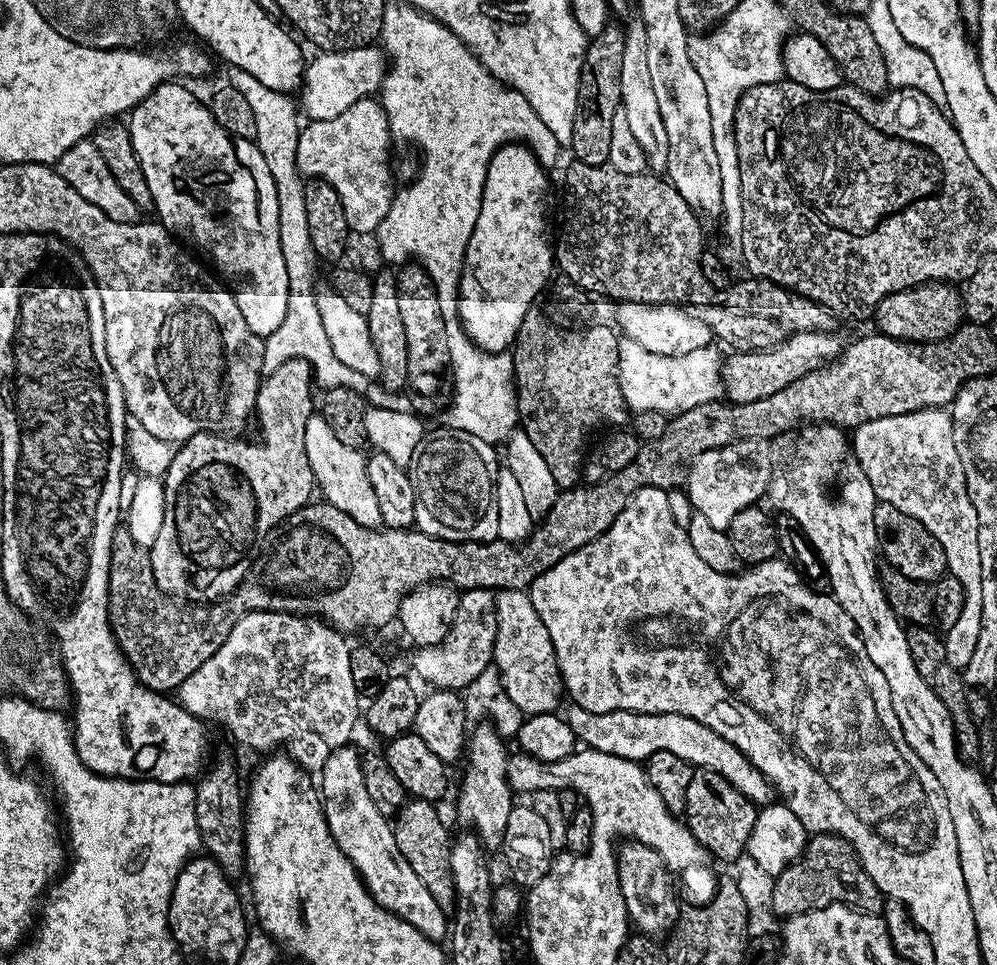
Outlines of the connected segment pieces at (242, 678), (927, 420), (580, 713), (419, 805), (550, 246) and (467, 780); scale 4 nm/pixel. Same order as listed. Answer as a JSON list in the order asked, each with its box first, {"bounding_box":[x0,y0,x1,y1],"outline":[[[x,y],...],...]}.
[{"bounding_box":[178,612,362,770],"outline":[[[249,612],[245,615],[248,620],[245,620],[243,616],[238,618],[234,630],[230,630],[230,638],[226,638],[226,642],[222,642],[222,646],[218,646],[218,654],[206,658],[206,662],[202,662],[202,666],[198,666],[198,670],[194,670],[194,674],[190,674],[190,678],[186,678],[186,682],[180,684],[178,689],[179,704],[198,720],[208,722],[211,721],[211,716],[217,716],[221,726],[238,743],[245,744],[248,748],[257,748],[260,752],[265,751],[264,753],[269,750],[283,749],[301,768],[305,770],[323,769],[326,758],[330,758],[330,754],[334,754],[334,750],[345,747],[351,741],[348,739],[351,738],[352,731],[356,728],[356,719],[359,716],[361,719],[362,716],[362,698],[356,693],[354,677],[350,674],[350,654],[352,653],[350,644],[344,641],[347,639],[340,638],[336,645],[332,645],[334,632],[332,625],[315,616],[294,612],[275,612],[272,616],[260,616],[260,620],[256,620],[256,616],[252,616]]]},{"bounding_box":[852,408,981,579],"outline":[[[921,408],[904,415],[880,416],[866,420],[852,434],[853,457],[860,465],[877,501],[894,506],[900,513],[920,521],[942,545],[947,571],[960,579],[976,578],[980,574],[981,550],[978,545],[978,514],[966,490],[965,470],[954,444],[951,413],[945,409]]]},{"bounding_box":[566,706,773,806],"outline":[[[575,706],[569,709],[569,712],[566,712],[566,719],[581,745],[598,750],[602,754],[614,754],[618,758],[637,762],[646,762],[659,752],[678,754],[678,758],[696,768],[709,768],[722,774],[726,782],[733,784],[753,804],[763,806],[773,803],[772,783],[734,745],[726,742],[722,734],[710,730],[710,726],[702,726],[702,722],[694,718],[677,712],[588,712]]]},{"bounding_box":[392,799,456,914],"outline":[[[409,799],[396,813],[392,833],[394,842],[398,842],[398,850],[402,850],[402,858],[406,858],[410,866],[414,866],[414,874],[422,878],[434,902],[438,902],[438,906],[445,914],[451,914],[456,909],[454,874],[450,868],[450,850],[454,836],[453,833],[448,833],[448,828],[436,808],[439,807],[433,801]]]},{"bounding_box":[458,142,554,352],"outline":[[[519,142],[503,144],[492,156],[492,162],[488,167],[478,222],[474,226],[474,234],[470,234],[470,242],[464,255],[464,270],[460,274],[460,294],[458,297],[459,325],[464,329],[464,333],[484,352],[507,352],[515,345],[516,335],[520,332],[526,314],[537,303],[536,295],[543,290],[548,275],[554,272],[554,244],[551,239],[548,241],[548,216],[544,213],[544,195],[548,192],[548,176],[544,172],[547,172],[545,165],[541,164],[539,158],[532,153],[532,149],[527,144]]]},{"bounding_box":[456,722,515,848],"outline":[[[490,722],[479,723],[473,730],[474,734],[469,735],[466,746],[466,758],[468,756],[468,768],[460,786],[460,794],[458,796],[458,804],[456,812],[459,820],[464,824],[463,827],[471,828],[479,836],[481,843],[485,847],[496,848],[501,847],[504,843],[506,825],[510,817],[511,810],[515,807],[514,791],[511,789],[507,778],[507,764],[509,759],[509,749],[506,750],[505,739],[499,735],[497,729]]]}]

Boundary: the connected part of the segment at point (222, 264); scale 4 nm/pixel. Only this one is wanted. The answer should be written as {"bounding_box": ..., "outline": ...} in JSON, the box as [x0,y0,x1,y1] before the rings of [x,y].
{"bounding_box":[128,82,290,338],"outline":[[[180,82],[159,84],[141,104],[132,109],[130,123],[128,124],[128,132],[132,136],[134,150],[138,154],[140,169],[142,174],[146,174],[146,186],[150,186],[150,194],[156,203],[155,215],[160,215],[157,216],[159,223],[163,224],[169,232],[177,237],[185,236],[192,244],[200,244],[201,250],[216,263],[217,270],[215,269],[215,271],[222,277],[223,283],[227,285],[232,297],[238,302],[238,310],[242,310],[242,318],[246,318],[246,326],[250,326],[250,330],[255,336],[265,338],[274,334],[278,326],[282,324],[282,320],[286,318],[287,294],[290,293],[286,263],[282,256],[282,244],[279,242],[278,193],[275,190],[274,177],[270,174],[270,169],[266,166],[262,151],[259,150],[255,142],[233,139],[226,130],[222,130],[222,126],[218,126],[218,122],[212,117],[212,112],[207,103],[199,100],[190,89],[183,88],[182,85],[176,83]]]}

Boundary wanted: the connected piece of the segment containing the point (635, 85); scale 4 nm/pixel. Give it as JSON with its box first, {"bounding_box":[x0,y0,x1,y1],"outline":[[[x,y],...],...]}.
{"bounding_box":[620,18,668,174],"outline":[[[638,18],[627,21],[624,28],[624,49],[622,50],[622,98],[620,107],[630,122],[630,130],[648,159],[648,168],[660,174],[668,167],[668,143],[666,126],[662,126],[662,114],[658,114],[658,98],[650,79],[650,65],[646,55],[646,26]]]}

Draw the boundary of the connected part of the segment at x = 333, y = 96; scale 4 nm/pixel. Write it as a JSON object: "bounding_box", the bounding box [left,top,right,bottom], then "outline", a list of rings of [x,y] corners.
{"bounding_box":[302,46,386,120],"outline":[[[365,46],[362,48],[346,48],[342,52],[321,51],[320,56],[311,57],[310,63],[304,70],[304,83],[302,93],[304,92],[304,108],[308,111],[307,119],[313,120],[333,120],[342,114],[342,110],[350,110],[354,102],[367,100],[375,97],[380,91],[380,86],[384,82],[386,75],[386,56],[379,47]]]}

